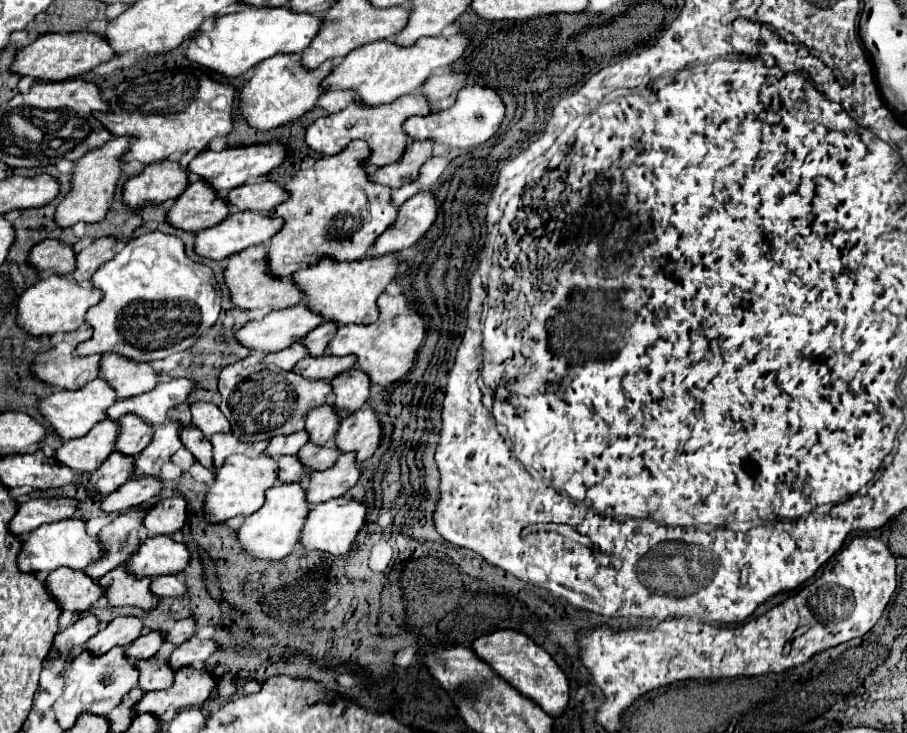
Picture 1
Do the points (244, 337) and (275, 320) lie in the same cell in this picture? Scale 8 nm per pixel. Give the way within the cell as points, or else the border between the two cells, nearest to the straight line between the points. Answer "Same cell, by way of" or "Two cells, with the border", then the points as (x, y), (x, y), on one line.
Same cell, by way of (259, 330)

